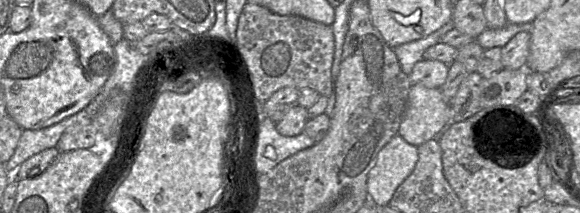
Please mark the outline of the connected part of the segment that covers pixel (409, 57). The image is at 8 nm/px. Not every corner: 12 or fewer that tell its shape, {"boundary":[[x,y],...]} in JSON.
{"boundary":[[449,21],[424,39],[393,48],[402,71],[409,76],[428,48],[453,28]]}

